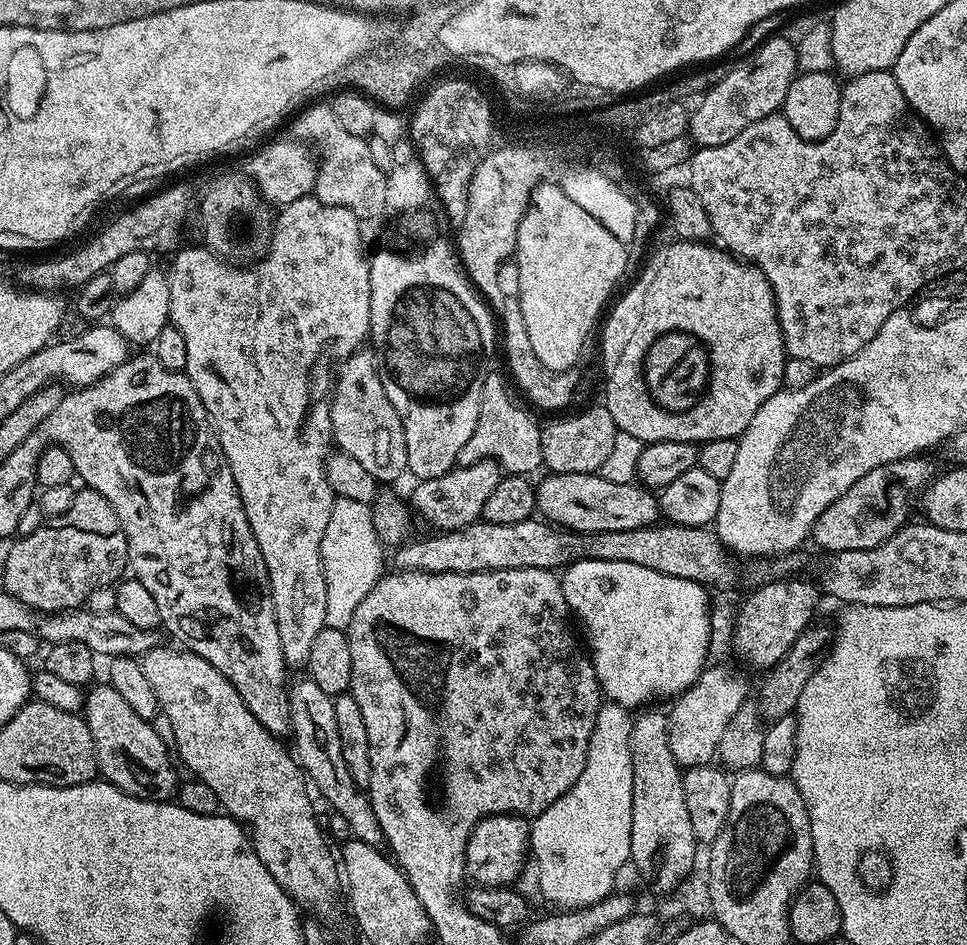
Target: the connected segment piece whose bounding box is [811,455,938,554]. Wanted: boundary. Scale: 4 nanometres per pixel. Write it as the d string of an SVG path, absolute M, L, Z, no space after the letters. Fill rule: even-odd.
M919 455L907 456L904 460L895 460L886 466L878 466L874 470L870 470L870 474L858 478L858 482L854 482L854 486L850 486L850 490L846 490L846 494L842 494L842 498L834 501L820 515L818 522L812 527L811 539L816 540L817 546L825 548L828 554L849 552L850 550L870 550L874 546L886 542L886 538L890 538L909 523L908 511L911 510L912 503L915 500L917 503L921 499L924 489L937 475L938 469L930 461L924 459L928 458L921 458Z

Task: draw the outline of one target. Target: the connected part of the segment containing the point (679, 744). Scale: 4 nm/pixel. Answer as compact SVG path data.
M714 664L705 667L699 678L671 701L672 712L667 713L670 750L676 763L684 770L708 766L717 759L722 734L730 718L734 718L738 706L742 706L750 696L748 684L738 669Z

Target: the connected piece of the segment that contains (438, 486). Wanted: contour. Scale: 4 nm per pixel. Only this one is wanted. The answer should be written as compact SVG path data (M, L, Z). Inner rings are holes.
M483 460L482 462L474 462L470 466L451 468L449 472L442 474L438 478L421 480L415 485L417 488L413 490L412 500L410 499L411 511L417 517L420 515L432 527L429 529L439 530L440 532L457 532L459 528L465 528L477 523L483 517L486 498L490 498L494 486L498 486L501 475L502 469L494 460Z

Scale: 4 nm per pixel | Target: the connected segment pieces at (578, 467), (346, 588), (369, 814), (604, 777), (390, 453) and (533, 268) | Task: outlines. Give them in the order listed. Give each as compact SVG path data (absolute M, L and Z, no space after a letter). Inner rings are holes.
M603 406L588 408L577 416L564 416L541 427L543 467L552 474L599 473L602 462L610 455L618 429L610 410Z
M337 496L330 510L330 523L326 525L326 534L322 534L322 570L326 582L326 625L329 628L350 626L350 618L354 618L354 610L358 610L358 602L374 590L384 568L385 549L374 530L374 518L371 507L362 502L354 502L354 498Z
M301 678L291 681L288 698L292 711L290 736L296 739L294 759L301 773L307 777L315 791L317 788L324 795L329 809L346 818L348 831L355 839L379 849L385 843L382 826L378 826L378 814L374 814L365 789L358 787L354 778L350 778L350 770L346 770L342 742L338 742L338 725L334 722L333 697L322 694L322 689L313 680Z
M611 702L601 703L598 714L596 715L596 725L590 734L588 743L588 757L586 766L582 774L578 774L578 782L562 798L558 798L539 816L535 817L530 824L530 852L534 857L534 868L540 871L540 892L552 904L557 904L556 908L560 910L575 910L584 908L587 904L596 904L602 898L612 895L617 887L616 875L627 865L632 858L632 847L630 846L630 834L632 833L632 759L630 758L630 730L632 729L633 717L629 709L624 708L621 704Z
M361 347L339 365L332 394L332 439L335 447L356 459L377 482L396 480L408 472L406 434L398 410L386 398L378 357L371 347Z
M540 188L540 192L536 192L536 212L532 212L532 216L528 216L528 220L524 220L524 228L520 228L520 281L524 284L526 334L530 334L530 346L534 350L534 354L538 354L538 362L542 362L542 366L546 366L551 372L567 372L575 369L577 367L576 363L581 363L580 352L586 336L597 327L595 325L596 319L599 318L600 311L604 308L604 303L606 303L606 308L609 301L613 299L612 291L615 290L616 283L624 276L624 267L629 267L628 251L629 249L626 245L618 238L612 236L602 222L594 218L593 215L588 214L582 206L572 202L561 188ZM607 248L612 248L612 256L600 256L600 252L606 251Z

